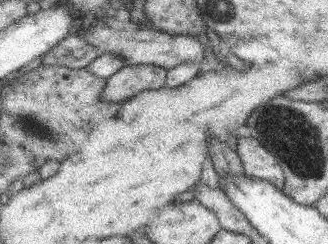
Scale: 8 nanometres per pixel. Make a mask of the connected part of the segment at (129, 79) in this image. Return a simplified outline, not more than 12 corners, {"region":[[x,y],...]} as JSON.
{"region":[[126,65],[108,79],[104,100],[123,103],[166,86],[168,69]]}

